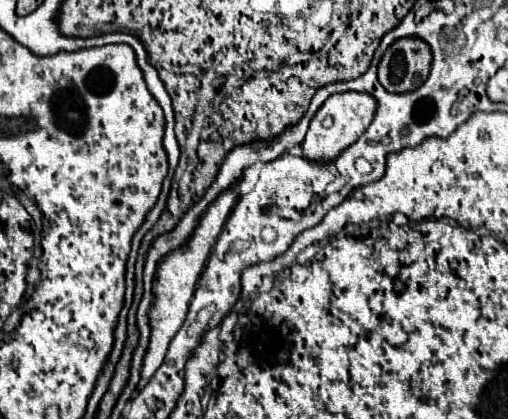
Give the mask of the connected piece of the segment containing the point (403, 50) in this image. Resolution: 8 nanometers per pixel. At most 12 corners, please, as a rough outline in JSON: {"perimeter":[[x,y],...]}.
{"perimeter":[[396,40],[378,64],[392,94],[414,92],[428,78],[430,46]]}

